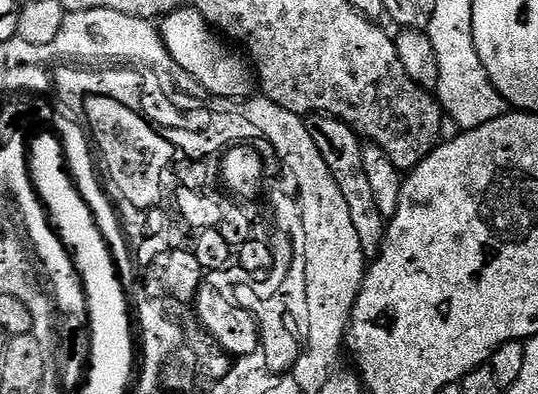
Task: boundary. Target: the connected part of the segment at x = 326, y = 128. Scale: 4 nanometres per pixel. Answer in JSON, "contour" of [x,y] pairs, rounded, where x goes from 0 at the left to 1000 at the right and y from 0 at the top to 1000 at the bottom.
{"contour":[[[582,289],[567,305],[571,330],[593,381],[600,391],[600,411],[608,411],[608,431],[619,437],[623,462],[645,513],[652,566],[660,574],[660,591],[667,599],[680,662],[691,665],[708,647],[708,627],[716,612],[719,558],[704,538],[695,485],[690,482],[688,454],[677,431],[677,373],[673,348],[658,335],[652,317],[643,315],[626,294],[600,294]]]}

